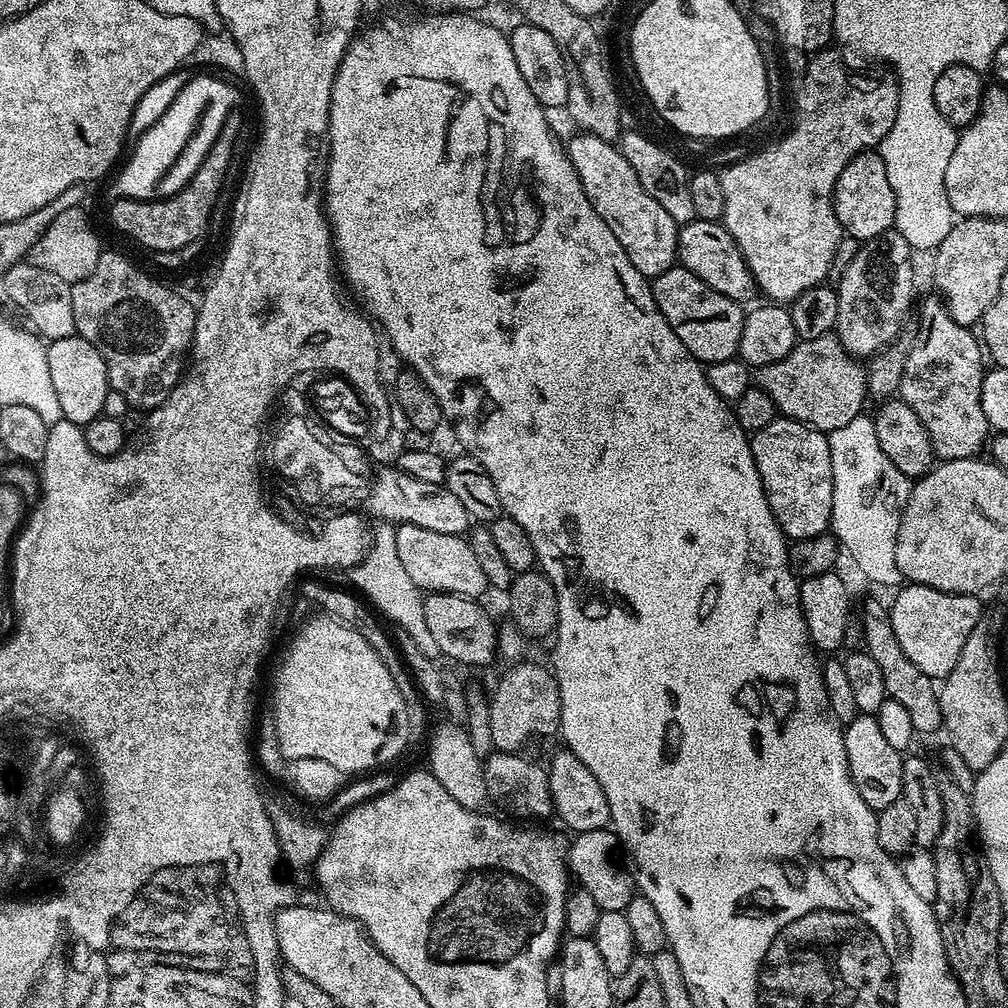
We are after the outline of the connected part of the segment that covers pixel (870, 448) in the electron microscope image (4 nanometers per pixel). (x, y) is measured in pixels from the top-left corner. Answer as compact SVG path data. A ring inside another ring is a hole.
M871 415L855 416L846 426L827 433L827 437L834 482L831 535L836 537L841 549L859 563L868 582L895 589L902 580L894 558L896 535L913 481L882 454Z

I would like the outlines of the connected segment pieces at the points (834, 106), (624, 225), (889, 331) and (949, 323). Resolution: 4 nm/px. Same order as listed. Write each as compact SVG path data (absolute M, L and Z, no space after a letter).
M829 46L809 59L812 61L796 96L796 129L785 140L720 172L722 195L726 198L722 223L744 256L757 289L765 292L768 295L765 297L772 302L794 301L798 294L827 281L830 262L834 262L834 250L838 250L842 235L832 205L838 178L859 152L875 149L890 134L890 126L894 126L898 114L900 87L895 72L868 62L861 68L851 68L843 54L839 47Z
M576 134L572 141L567 141L568 157L576 168L578 178L582 182L582 190L586 190L586 198L598 210L602 222L614 230L614 238L622 242L622 250L626 250L626 258L634 262L634 266L644 276L655 278L661 276L667 268L677 263L676 233L678 225L650 194L646 194L646 186L638 182L638 174L630 162L626 162L619 147L611 140L603 140L597 136Z
M895 230L883 232L872 240L863 241L854 254L850 266L846 266L846 274L842 274L836 288L838 294L838 322L834 334L842 342L844 349L857 358L871 358L883 350L894 339L909 319L908 307L912 304L912 256L914 250L902 238L902 234Z
M931 294L920 304L920 316L915 317L916 337L906 358L906 370L902 370L899 399L906 402L922 418L922 426L932 443L933 453L940 460L976 458L985 451L990 440L990 429L986 414L982 414L982 394L980 387L984 381L986 364L979 353L980 341L976 340L971 327L954 322L950 312L939 295Z

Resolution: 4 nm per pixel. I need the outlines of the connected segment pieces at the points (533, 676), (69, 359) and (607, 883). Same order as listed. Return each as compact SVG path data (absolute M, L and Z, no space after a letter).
M516 662L513 668L508 668L503 673L499 673L499 680L497 686L494 689L491 689L490 699L488 700L489 714L490 714L490 727L491 727L491 737L493 739L493 746L497 752L510 752L510 753L519 753L521 751L523 744L527 740L532 740L535 736L556 736L560 730L560 715L562 714L562 702L560 701L560 691L558 690L558 682L556 681L555 676L552 675L551 671L547 667L544 668L540 664L520 664L524 662Z
M78 335L51 341L47 350L46 362L50 362L50 379L58 393L58 402L62 405L63 419L81 426L94 422L94 418L102 415L106 406L106 394L110 390L102 354L98 354L98 350L94 350L86 338Z
M611 827L575 833L568 845L568 870L575 883L586 890L598 902L601 912L624 912L634 895L632 873L620 861L622 845Z

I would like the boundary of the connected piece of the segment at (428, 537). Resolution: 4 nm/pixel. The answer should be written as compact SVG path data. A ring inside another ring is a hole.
M402 524L396 528L397 548L399 561L403 569L410 574L411 581L425 593L449 592L459 596L483 597L483 592L489 591L486 574L482 574L482 566L478 566L478 558L474 558L474 550L470 550L464 536L451 536L450 534L434 534L434 530L422 530L418 526Z

